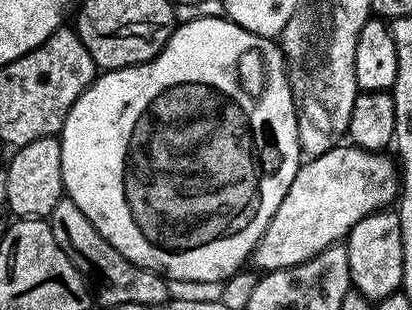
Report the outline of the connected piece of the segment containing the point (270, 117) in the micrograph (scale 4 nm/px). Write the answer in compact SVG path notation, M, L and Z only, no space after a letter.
M205 17L179 23L167 44L152 59L132 67L119 67L116 71L104 70L91 86L83 90L69 109L59 144L66 198L73 200L77 209L89 217L97 233L101 233L101 237L121 253L121 257L171 281L222 284L243 271L243 262L254 256L257 241L261 241L269 221L273 221L277 205L285 201L285 193L289 193L289 185L293 185L293 177L297 177L301 166L295 98L289 85L287 63L283 60L283 48L274 38L249 33L249 29L241 29L241 25L226 17Z

